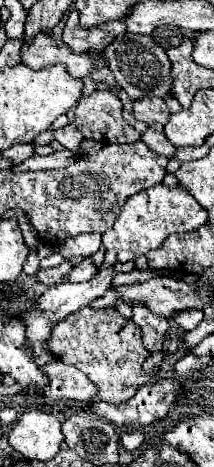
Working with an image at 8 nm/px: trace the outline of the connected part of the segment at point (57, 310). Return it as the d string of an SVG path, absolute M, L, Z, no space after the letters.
M107 252L105 254L105 262L99 266L99 272L95 276L95 280L89 280L87 284L71 284L71 282L61 282L57 286L49 286L47 292L43 292L39 298L37 298L37 304L35 308L31 308L29 312L23 312L19 314L19 320L23 322L25 326L25 336L27 336L27 346L31 348L33 352L33 360L35 364L41 368L45 364L49 364L51 360L55 360L55 356L47 350L47 340L51 336L51 328L65 320L71 312L77 312L79 308L85 308L87 306L87 300L93 300L95 296L103 296L111 286L113 286L113 276L117 274L117 270L113 268L113 264L117 262L117 256L115 252Z

